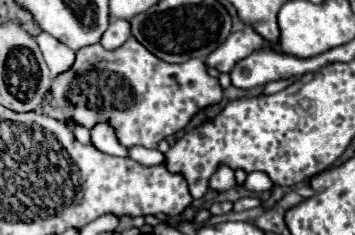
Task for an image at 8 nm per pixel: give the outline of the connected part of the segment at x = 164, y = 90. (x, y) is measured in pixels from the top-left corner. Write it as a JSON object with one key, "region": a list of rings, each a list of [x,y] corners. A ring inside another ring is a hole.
{"region":[[[133,36],[113,52],[101,48],[101,44],[91,44],[79,48],[75,56],[77,60],[69,72],[53,76],[41,112],[65,124],[81,124],[85,128],[93,128],[97,120],[109,120],[117,128],[117,140],[127,150],[133,146],[157,148],[161,140],[183,130],[199,110],[219,104],[223,98],[219,80],[207,74],[203,60],[167,64],[133,40]],[[111,112],[119,122],[111,122]]]}

